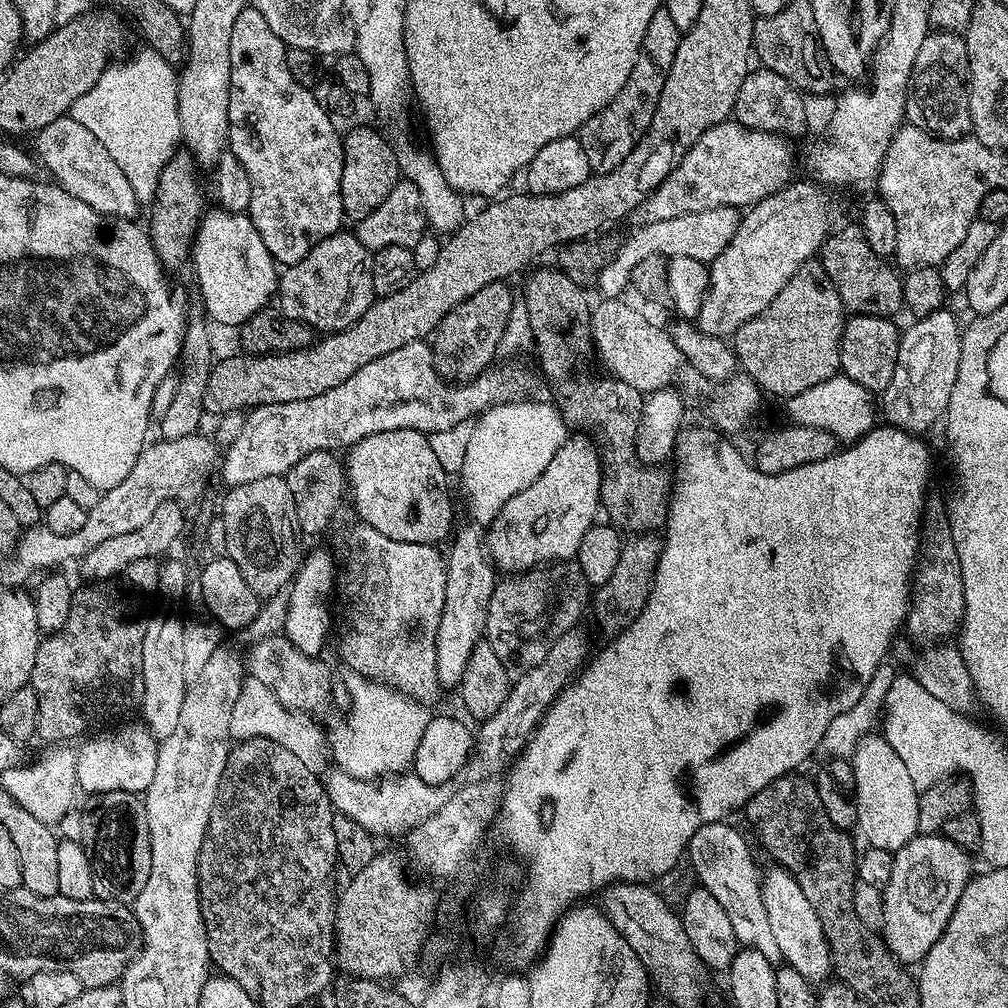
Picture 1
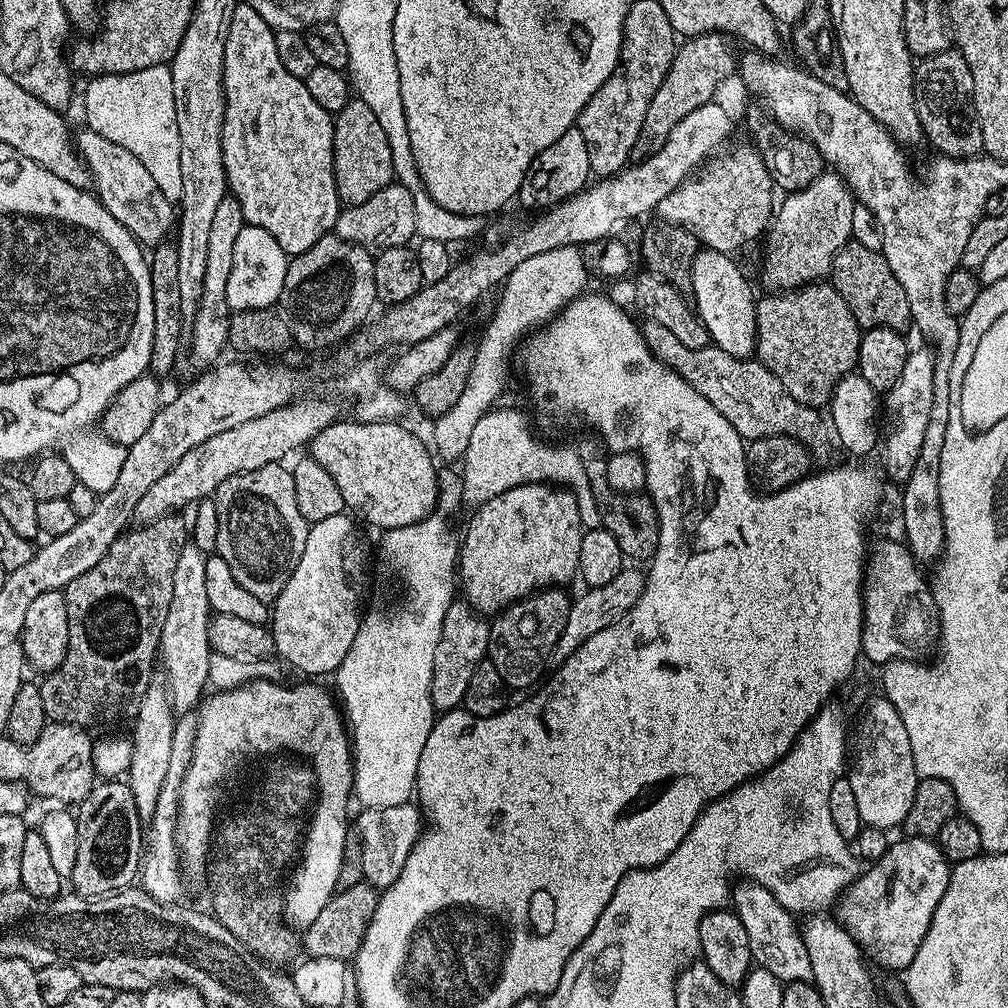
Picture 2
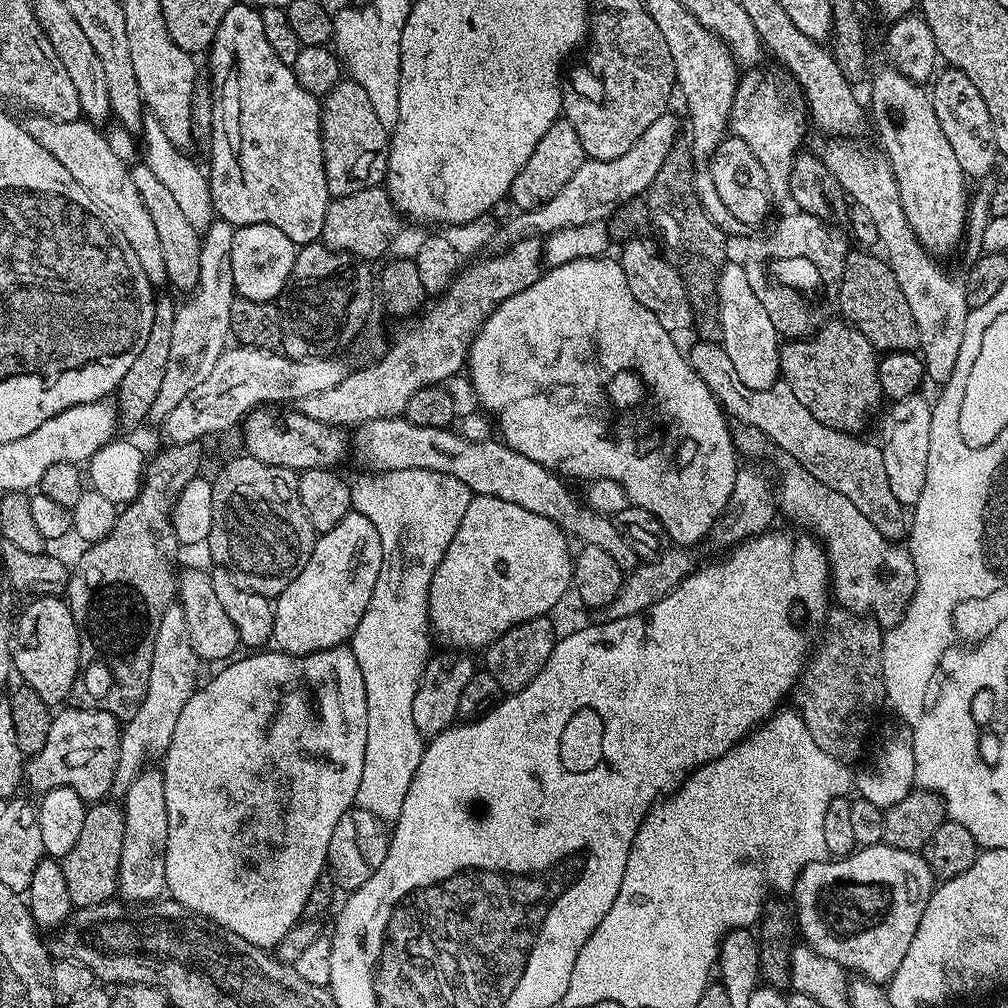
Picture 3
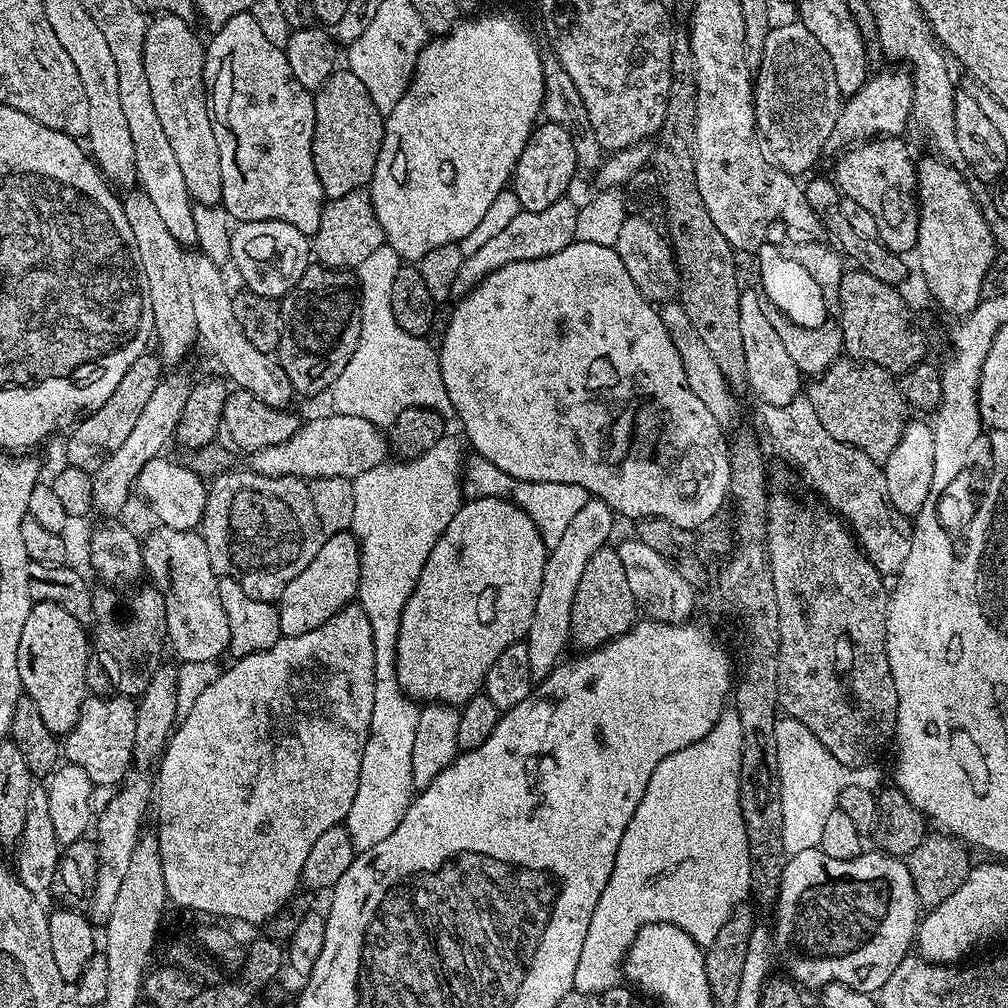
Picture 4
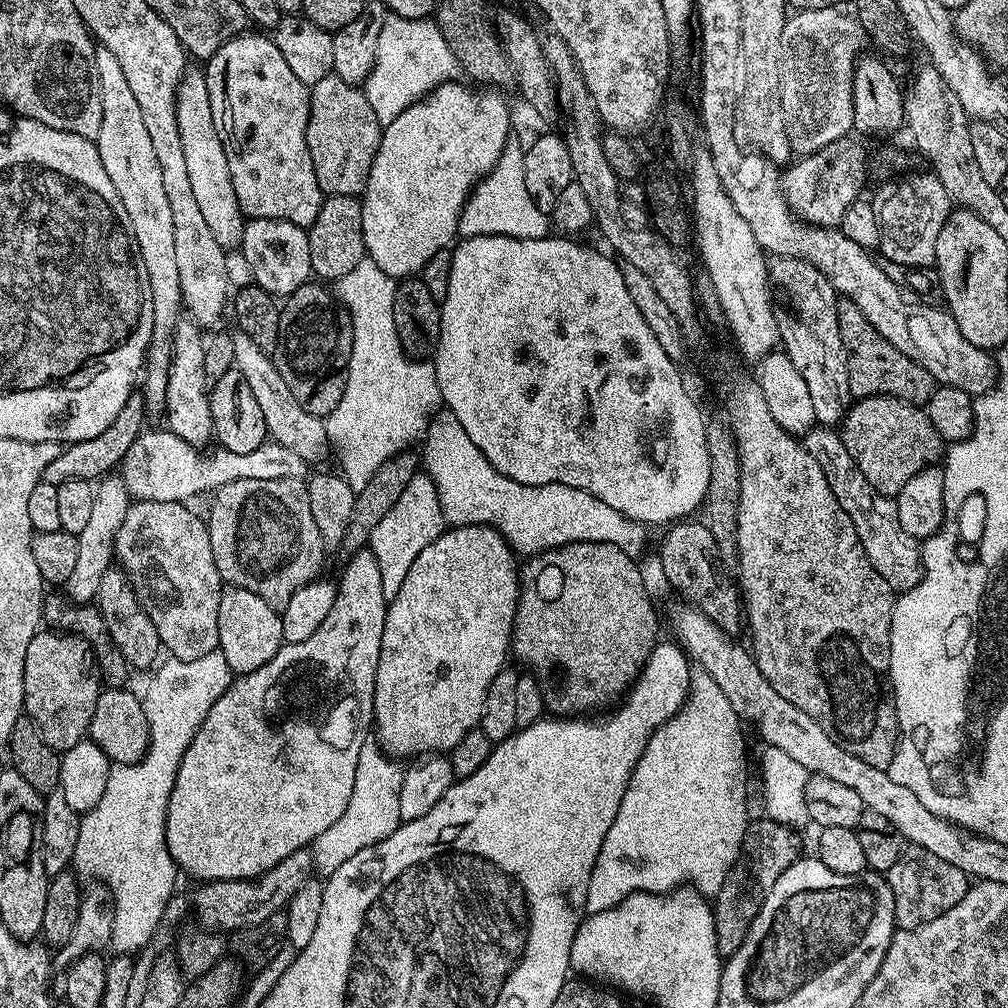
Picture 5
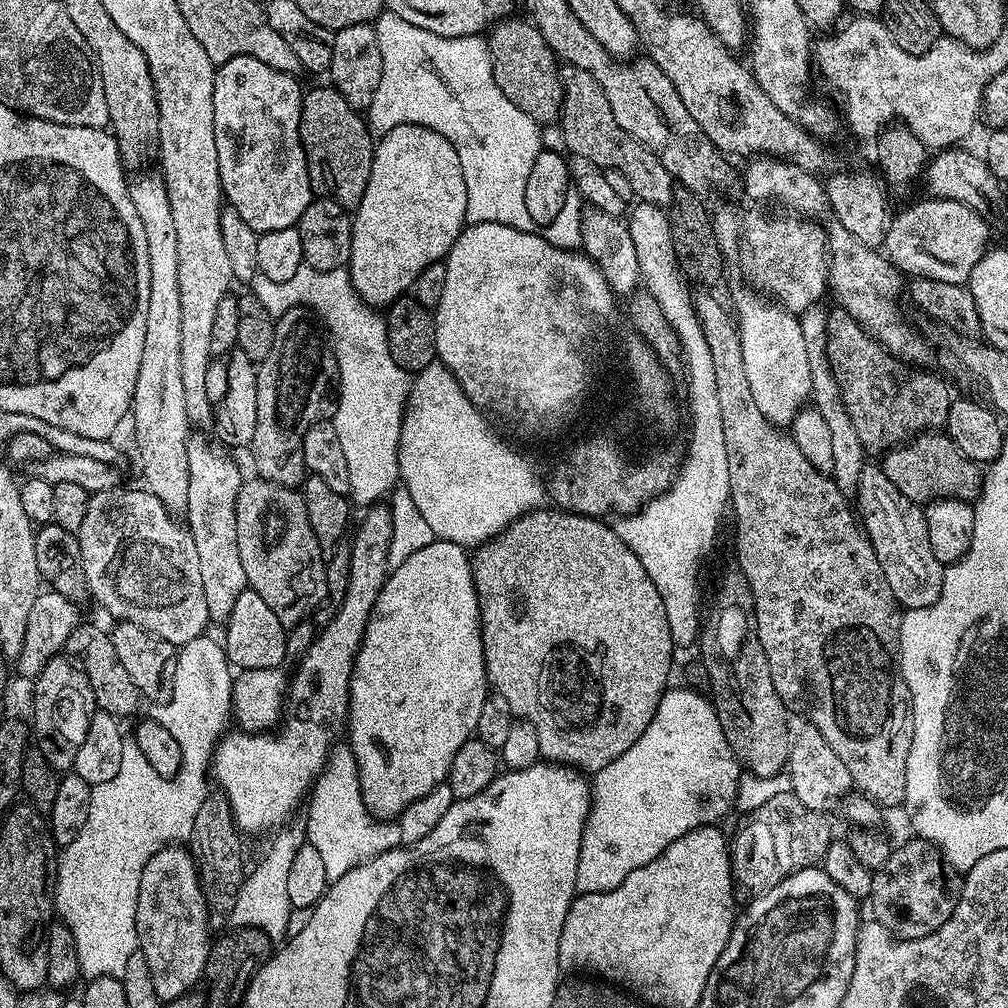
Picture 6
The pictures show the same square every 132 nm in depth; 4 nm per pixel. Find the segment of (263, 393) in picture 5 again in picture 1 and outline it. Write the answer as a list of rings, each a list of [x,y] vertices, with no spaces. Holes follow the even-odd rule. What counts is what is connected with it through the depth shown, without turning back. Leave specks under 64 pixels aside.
[[[69,114],[54,118],[50,126],[46,126],[41,132],[35,133],[36,152],[34,156],[37,161],[48,172],[53,172],[55,183],[68,191],[69,196],[82,198],[86,206],[98,210],[104,216],[115,214],[120,218],[135,217],[136,206],[138,206],[137,196],[118,162],[106,154],[106,146],[82,126]]]

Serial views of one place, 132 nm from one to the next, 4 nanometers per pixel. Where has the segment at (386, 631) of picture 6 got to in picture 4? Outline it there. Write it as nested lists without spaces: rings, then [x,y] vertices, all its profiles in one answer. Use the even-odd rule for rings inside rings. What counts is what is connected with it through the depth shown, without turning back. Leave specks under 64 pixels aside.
[[[478,498],[477,500],[465,499],[460,505],[458,514],[450,518],[450,526],[442,530],[438,542],[434,542],[434,550],[430,550],[430,558],[422,566],[422,574],[418,574],[414,590],[406,602],[406,610],[402,610],[402,618],[398,626],[398,642],[396,643],[396,677],[398,686],[404,691],[404,695],[413,702],[435,702],[463,706],[471,696],[477,695],[484,687],[484,679],[494,666],[494,658],[506,650],[506,646],[514,646],[521,643],[527,637],[530,630],[530,621],[534,619],[534,606],[538,603],[538,590],[542,590],[542,570],[546,566],[546,558],[549,549],[544,547],[542,538],[530,522],[530,518],[517,504],[510,500],[498,498]]]

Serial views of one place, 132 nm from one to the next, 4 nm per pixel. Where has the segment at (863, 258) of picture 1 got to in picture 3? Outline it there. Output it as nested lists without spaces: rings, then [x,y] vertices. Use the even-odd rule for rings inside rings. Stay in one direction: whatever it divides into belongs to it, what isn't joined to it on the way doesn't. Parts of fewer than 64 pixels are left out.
[[[852,250],[846,258],[838,295],[843,319],[866,334],[877,353],[916,352],[920,335],[918,322],[914,322],[914,314],[910,314],[910,302],[906,302],[906,294],[902,294],[902,286],[898,286],[898,278],[894,278],[894,270],[887,259],[871,256],[868,252],[871,251]]]

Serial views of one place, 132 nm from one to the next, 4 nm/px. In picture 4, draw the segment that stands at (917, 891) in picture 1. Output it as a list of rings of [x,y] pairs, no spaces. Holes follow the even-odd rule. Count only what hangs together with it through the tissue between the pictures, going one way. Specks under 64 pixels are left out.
[[[819,847],[793,852],[794,854],[791,853],[788,856],[788,865],[780,879],[780,893],[774,905],[776,917],[772,920],[772,940],[778,947],[784,948],[784,964],[788,967],[786,969],[787,975],[804,990],[807,990],[807,988],[821,990],[830,983],[840,983],[842,986],[853,988],[856,991],[869,994],[879,993],[880,988],[886,982],[886,978],[890,978],[890,974],[894,974],[898,962],[902,962],[902,958],[906,958],[913,951],[916,930],[922,919],[920,899],[914,890],[914,880],[910,878],[907,863],[901,857],[886,856],[879,850],[865,850],[859,856],[849,860],[830,858],[830,854],[826,854]]]

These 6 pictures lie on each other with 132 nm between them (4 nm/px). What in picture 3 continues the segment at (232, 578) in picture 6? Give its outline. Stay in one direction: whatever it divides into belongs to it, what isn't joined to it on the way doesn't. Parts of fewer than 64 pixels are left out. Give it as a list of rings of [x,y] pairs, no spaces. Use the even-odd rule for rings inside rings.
[[[35,114],[29,115],[27,118],[29,120],[26,120],[26,127],[30,135],[47,152],[54,154],[54,158],[58,158],[58,162],[62,162],[62,166],[66,166],[66,170],[70,170],[70,174],[74,174],[74,182],[78,182],[78,186],[82,186],[82,190],[86,190],[90,202],[94,202],[94,206],[98,206],[98,210],[104,214],[104,217],[110,222],[114,222],[114,226],[118,226],[118,230],[122,230],[126,242],[130,242],[130,246],[134,246],[134,254],[138,254],[138,263],[142,266],[142,270],[146,270],[148,281],[154,286],[167,285],[169,279],[166,272],[166,258],[162,258],[162,242],[158,242],[158,230],[154,230],[154,221],[150,218],[150,210],[146,210],[146,206],[138,194],[138,186],[134,186],[134,178],[129,165],[124,165],[123,158],[112,149],[111,142],[100,133],[101,129],[83,118],[51,120],[48,116]]]

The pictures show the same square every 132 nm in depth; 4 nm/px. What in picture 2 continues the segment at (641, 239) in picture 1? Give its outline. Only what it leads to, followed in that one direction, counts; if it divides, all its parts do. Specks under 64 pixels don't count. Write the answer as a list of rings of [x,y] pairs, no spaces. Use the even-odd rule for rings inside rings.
[[[755,147],[736,148],[729,156],[721,160],[712,158],[699,169],[698,174],[684,181],[677,186],[672,193],[658,202],[655,210],[657,217],[661,216],[665,225],[674,228],[685,228],[693,232],[697,241],[705,249],[736,254],[743,244],[748,244],[756,235],[763,233],[769,227],[774,215],[774,202],[772,204],[772,192],[774,185],[770,174],[764,165],[764,157],[757,152]]]

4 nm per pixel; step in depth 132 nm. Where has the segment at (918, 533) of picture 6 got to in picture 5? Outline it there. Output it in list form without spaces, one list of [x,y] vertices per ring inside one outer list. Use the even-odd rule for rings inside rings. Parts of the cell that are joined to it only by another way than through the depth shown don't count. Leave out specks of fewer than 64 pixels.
[[[816,426],[803,437],[802,443],[805,450],[822,466],[822,474],[826,476],[826,482],[830,484],[830,490],[834,490],[834,498],[838,498],[838,506],[850,514],[850,522],[854,522],[854,530],[858,530],[858,538],[862,542],[862,550],[866,550],[866,558],[870,558],[870,566],[886,578],[886,582],[897,593],[908,591],[920,581],[920,550],[917,541],[907,536],[898,522],[898,510],[896,509],[895,499],[878,494],[874,486],[868,484],[868,479],[858,470],[854,458],[846,450],[846,446],[840,440],[839,435],[831,427]]]

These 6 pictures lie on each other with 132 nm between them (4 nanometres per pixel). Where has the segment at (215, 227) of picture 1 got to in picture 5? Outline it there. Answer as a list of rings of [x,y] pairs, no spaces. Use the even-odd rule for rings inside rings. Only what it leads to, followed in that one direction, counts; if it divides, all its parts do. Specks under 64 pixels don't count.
[[[249,219],[244,226],[239,251],[243,252],[246,262],[250,262],[253,281],[277,298],[291,296],[294,290],[309,283],[313,275],[307,231],[285,220]]]

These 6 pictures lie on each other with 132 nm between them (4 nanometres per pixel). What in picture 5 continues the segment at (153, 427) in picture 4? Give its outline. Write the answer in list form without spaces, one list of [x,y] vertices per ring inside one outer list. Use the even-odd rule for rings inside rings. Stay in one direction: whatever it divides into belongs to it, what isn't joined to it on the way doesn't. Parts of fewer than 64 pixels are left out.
[[[119,478],[101,479],[95,485],[95,489],[94,507],[90,510],[90,519],[87,520],[86,527],[78,536],[78,559],[66,585],[66,595],[75,605],[92,604],[97,599],[102,576],[113,567],[118,526],[122,526],[122,518],[126,516],[130,503],[124,481]]]

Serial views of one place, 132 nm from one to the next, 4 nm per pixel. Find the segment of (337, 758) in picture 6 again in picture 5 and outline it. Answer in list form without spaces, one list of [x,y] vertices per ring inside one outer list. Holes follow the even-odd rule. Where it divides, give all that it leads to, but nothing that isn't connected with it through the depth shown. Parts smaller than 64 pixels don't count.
[[[368,739],[358,754],[358,770],[354,770],[354,794],[350,794],[350,806],[342,813],[342,818],[332,826],[322,830],[311,845],[315,869],[322,874],[338,870],[342,862],[354,858],[358,850],[390,838],[390,834],[400,831],[401,819],[398,810],[399,790],[402,787],[404,773],[401,765],[389,756],[375,739]]]

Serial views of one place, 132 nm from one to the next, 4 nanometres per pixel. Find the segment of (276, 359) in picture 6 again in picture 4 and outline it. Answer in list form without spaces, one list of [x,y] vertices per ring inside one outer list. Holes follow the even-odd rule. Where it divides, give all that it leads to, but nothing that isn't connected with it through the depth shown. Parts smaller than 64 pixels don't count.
[[[313,263],[302,274],[300,281],[291,288],[285,296],[279,301],[280,313],[282,314],[282,338],[280,339],[280,347],[278,349],[278,359],[282,370],[286,370],[286,378],[290,378],[293,393],[304,396],[316,396],[319,392],[327,393],[331,389],[332,383],[339,378],[342,370],[346,370],[346,366],[350,362],[350,358],[354,354],[354,350],[358,346],[358,338],[360,337],[360,327],[362,326],[362,318],[360,317],[360,293],[358,291],[358,281],[351,271],[341,270],[339,268],[326,268],[323,264]]]

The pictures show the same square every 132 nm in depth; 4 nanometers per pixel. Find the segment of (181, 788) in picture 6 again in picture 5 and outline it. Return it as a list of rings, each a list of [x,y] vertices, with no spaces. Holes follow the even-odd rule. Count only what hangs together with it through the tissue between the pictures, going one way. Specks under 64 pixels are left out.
[[[219,650],[202,654],[202,658],[168,658],[165,664],[164,662],[165,660],[151,673],[152,681],[142,691],[144,716],[148,719],[149,737],[152,737],[148,741],[148,753],[136,764],[118,764],[109,771],[102,798],[89,812],[81,815],[80,841],[71,862],[77,877],[92,876],[88,878],[104,884],[112,892],[116,909],[110,944],[120,954],[139,953],[141,948],[153,943],[152,935],[160,928],[160,919],[163,918],[164,911],[168,908],[168,899],[172,896],[174,865],[167,848],[167,806],[171,790],[175,786],[176,772],[185,750],[210,713],[210,708],[232,685],[234,679],[230,666],[226,666],[226,658],[222,658]]]

